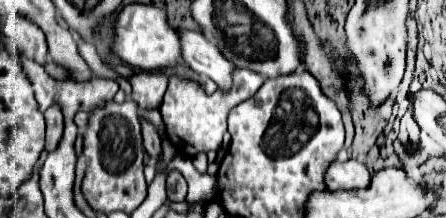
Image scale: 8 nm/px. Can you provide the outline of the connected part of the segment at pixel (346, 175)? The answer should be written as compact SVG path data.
M359 160L335 162L327 170L327 190L363 190L371 184L371 172Z

